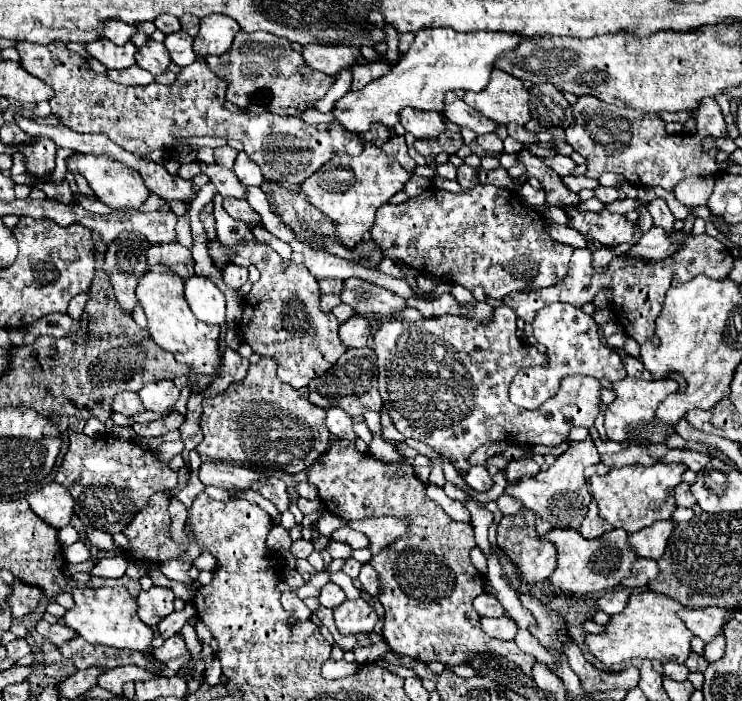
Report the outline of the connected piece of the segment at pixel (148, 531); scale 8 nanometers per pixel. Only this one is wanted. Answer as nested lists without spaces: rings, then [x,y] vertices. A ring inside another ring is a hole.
[[[158,493],[152,495],[148,505],[142,507],[136,517],[122,529],[122,533],[128,537],[128,551],[126,555],[132,561],[152,561],[152,563],[160,563],[166,559],[176,559],[182,553],[186,553],[186,547],[180,545],[178,541],[174,541],[168,533],[168,525],[172,523],[170,513],[168,513],[168,495],[166,493]]]

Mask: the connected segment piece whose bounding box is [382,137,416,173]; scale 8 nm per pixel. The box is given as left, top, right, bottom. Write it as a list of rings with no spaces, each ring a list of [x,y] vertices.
[[[394,137],[394,139],[390,139],[390,141],[386,141],[384,145],[382,145],[382,151],[386,153],[386,155],[390,155],[390,157],[394,157],[408,173],[414,173],[414,169],[416,169],[416,163],[414,163],[414,159],[406,153],[406,143],[404,143],[404,137]]]

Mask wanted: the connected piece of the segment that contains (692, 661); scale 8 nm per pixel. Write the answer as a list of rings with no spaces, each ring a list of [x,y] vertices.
[[[692,651],[692,653],[688,655],[688,659],[686,659],[686,663],[684,663],[684,665],[686,665],[690,671],[700,671],[700,673],[702,673],[702,671],[706,669],[708,661],[706,661],[702,655],[698,655],[698,653],[694,653],[694,651]]]

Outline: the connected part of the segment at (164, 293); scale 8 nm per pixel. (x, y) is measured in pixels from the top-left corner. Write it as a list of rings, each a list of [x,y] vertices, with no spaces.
[[[154,267],[146,275],[142,275],[142,279],[138,279],[136,299],[146,313],[150,337],[160,349],[170,351],[174,359],[182,365],[188,365],[192,373],[210,375],[210,377],[218,375],[218,369],[222,365],[222,357],[218,349],[220,327],[210,327],[194,319],[184,299],[184,281],[178,279],[178,275],[174,275],[172,271],[166,271],[166,267]]]

